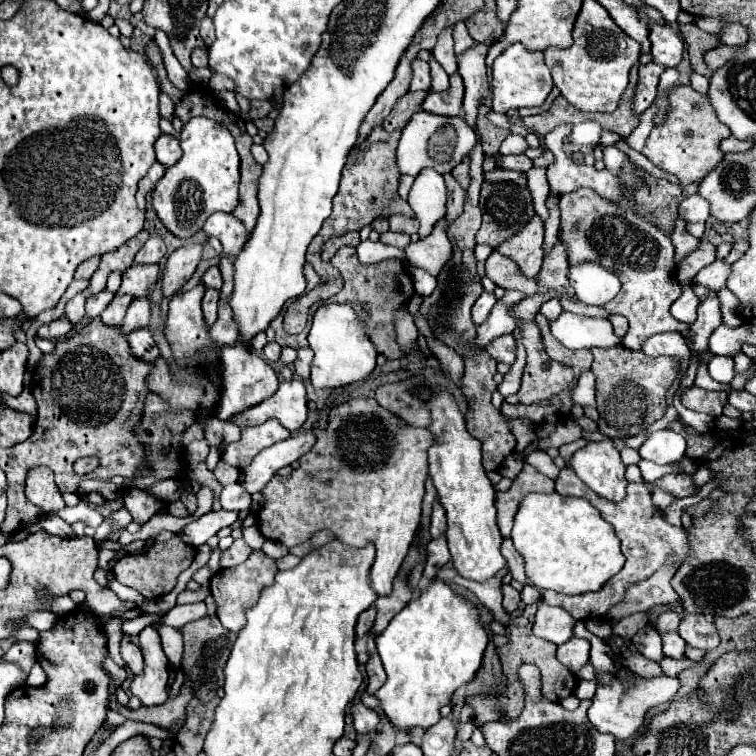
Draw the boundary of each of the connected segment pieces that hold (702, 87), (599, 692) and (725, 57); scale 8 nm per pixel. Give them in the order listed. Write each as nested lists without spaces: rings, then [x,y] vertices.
[[[692,72],[692,74],[690,74],[690,86],[692,86],[694,90],[698,90],[700,94],[706,94],[706,92],[708,92],[708,78],[702,76],[702,74]]]
[[[632,674],[632,676],[626,676],[626,680],[622,680],[620,676],[614,676],[614,682],[596,686],[596,694],[592,698],[588,718],[598,732],[614,734],[616,740],[628,740],[642,726],[646,712],[656,704],[672,700],[678,688],[680,688],[678,678],[668,678],[668,676],[642,678],[638,674]]]
[[[718,46],[718,48],[714,48],[714,50],[710,50],[710,52],[706,52],[706,66],[708,66],[708,70],[718,70],[720,66],[724,66],[728,60],[732,60],[734,58],[734,54],[738,52],[738,50],[742,50],[742,48],[732,48],[732,46]]]

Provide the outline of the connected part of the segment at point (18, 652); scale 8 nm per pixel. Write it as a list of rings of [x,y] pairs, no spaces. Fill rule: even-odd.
[[[18,642],[12,646],[12,650],[8,650],[8,654],[2,656],[2,660],[22,666],[22,672],[28,674],[36,662],[36,648],[30,642]]]

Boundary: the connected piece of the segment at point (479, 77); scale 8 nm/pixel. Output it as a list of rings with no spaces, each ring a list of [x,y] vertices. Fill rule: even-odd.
[[[476,42],[470,46],[458,60],[458,74],[464,80],[464,120],[474,126],[478,104],[484,102],[486,94],[490,92],[488,84],[488,68],[486,68],[486,54],[488,46]]]

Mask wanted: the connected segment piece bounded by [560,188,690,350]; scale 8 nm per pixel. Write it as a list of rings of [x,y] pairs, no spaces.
[[[590,188],[560,196],[560,214],[560,236],[568,246],[570,264],[592,260],[622,280],[618,296],[604,306],[608,314],[622,314],[630,322],[622,346],[638,350],[646,338],[658,332],[688,332],[690,326],[670,314],[670,306],[682,294],[682,286],[674,274],[674,244],[670,236],[632,210],[600,198]]]

